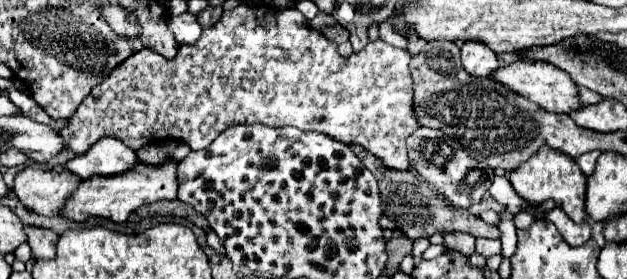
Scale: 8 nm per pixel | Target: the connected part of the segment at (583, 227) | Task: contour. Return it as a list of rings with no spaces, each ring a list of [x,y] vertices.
[[[554,208],[554,210],[546,212],[544,218],[550,220],[552,224],[556,224],[560,236],[562,236],[570,246],[582,246],[582,244],[590,238],[590,226],[588,226],[588,222],[576,224],[576,222],[570,220],[560,208]]]

